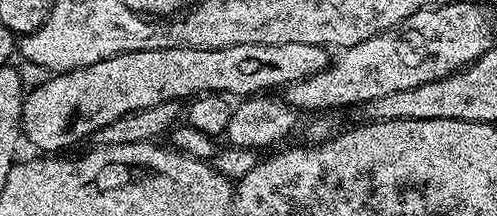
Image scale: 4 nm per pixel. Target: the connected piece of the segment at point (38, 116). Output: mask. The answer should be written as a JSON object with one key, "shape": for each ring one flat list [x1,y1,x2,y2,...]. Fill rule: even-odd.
{"shape":[[256,43,255,45,231,45,230,47,220,47,219,49,194,49,193,47,176,47,175,49,167,49,166,51,144,51,143,53,123,53,122,55,116,55,115,57,111,57,107,61,99,61,95,65,87,65,86,67,80,67,79,69,75,69,74,71,62,71,60,73,54,74,47,82,45,82,43,85,39,85,38,87,32,88,26,94,22,105,21,105,21,129,24,135,24,138,26,140,30,139,31,142,34,143,35,146,38,147,38,152,41,153,61,153,64,151,61,151,64,149,64,147,73,147,76,145,77,142,80,141,80,139,89,139,90,137,93,137,97,130,103,129,105,125,109,125,113,121,115,121,117,118,123,117,125,114,131,114,135,111,147,109,149,106,155,106,159,105,161,102,171,102,173,100,178,101,185,101,188,100,190,97,196,97,199,95,208,95,210,93,224,93,226,96,234,97,233,95,237,95,236,97,252,97,258,93,269,93,272,92,274,89,272,87,278,87,278,89,284,89,289,86,289,84,294,83,295,81,303,81,307,77,311,77,315,73,319,73,323,68,328,67,331,62,331,55,326,48,320,47,319,45,307,45,306,43,288,43,287,45,259,45]]}

